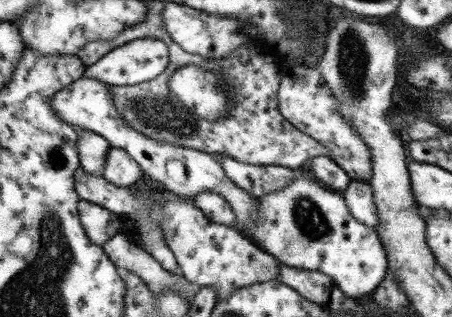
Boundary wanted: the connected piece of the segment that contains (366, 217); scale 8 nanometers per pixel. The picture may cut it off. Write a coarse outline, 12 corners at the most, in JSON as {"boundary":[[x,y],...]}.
{"boundary":[[351,179],[342,193],[348,212],[374,229],[370,184]]}

